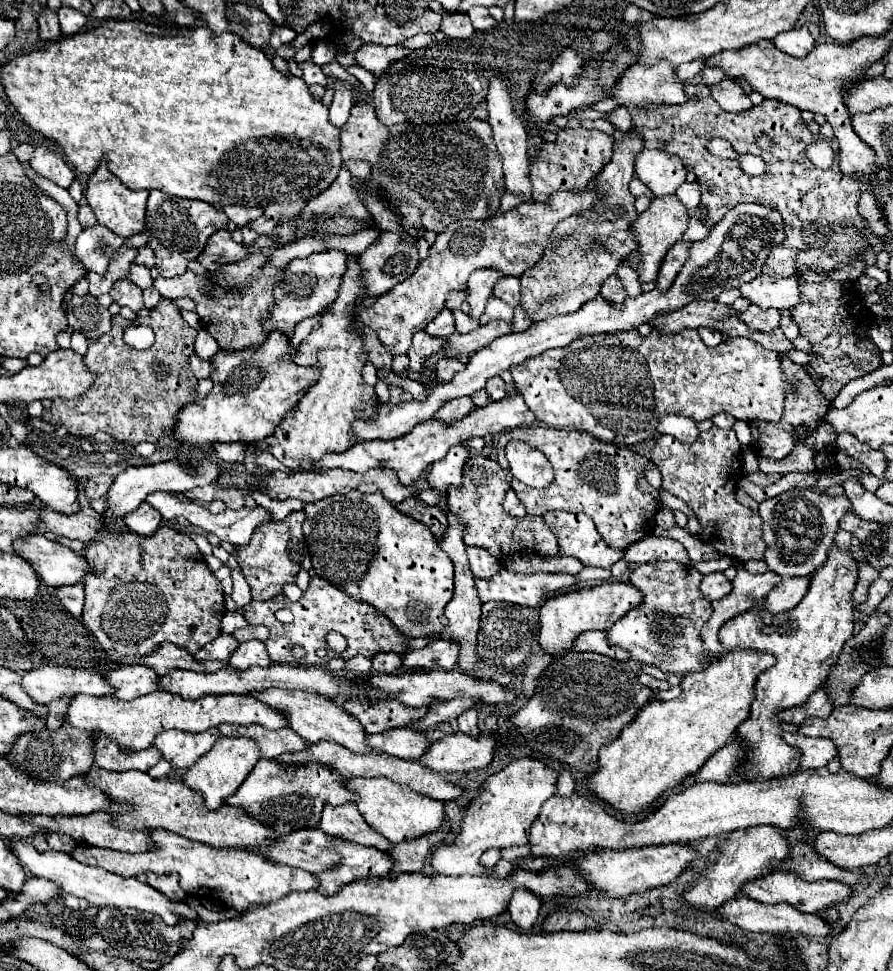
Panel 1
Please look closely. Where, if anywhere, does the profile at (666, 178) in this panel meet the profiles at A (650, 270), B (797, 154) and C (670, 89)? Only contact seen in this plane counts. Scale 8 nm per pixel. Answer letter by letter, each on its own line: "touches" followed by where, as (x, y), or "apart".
A: touches (664, 196)
B: touches (668, 153)
C: apart

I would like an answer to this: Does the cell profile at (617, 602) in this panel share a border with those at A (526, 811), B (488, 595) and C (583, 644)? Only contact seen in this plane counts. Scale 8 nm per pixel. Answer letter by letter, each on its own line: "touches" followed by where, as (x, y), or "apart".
A: apart
B: touches (557, 595)
C: touches (585, 631)

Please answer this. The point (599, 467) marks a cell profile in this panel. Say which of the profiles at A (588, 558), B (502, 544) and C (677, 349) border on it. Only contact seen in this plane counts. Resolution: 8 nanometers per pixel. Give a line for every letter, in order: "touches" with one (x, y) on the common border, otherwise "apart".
A: touches (592, 521)
B: touches (501, 467)
C: touches (586, 433)

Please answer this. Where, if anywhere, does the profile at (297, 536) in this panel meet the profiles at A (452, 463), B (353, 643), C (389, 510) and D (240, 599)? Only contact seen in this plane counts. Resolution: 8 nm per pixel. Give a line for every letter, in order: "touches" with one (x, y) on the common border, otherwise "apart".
A: apart
B: touches (267, 599)
C: touches (305, 537)
D: touches (248, 585)

